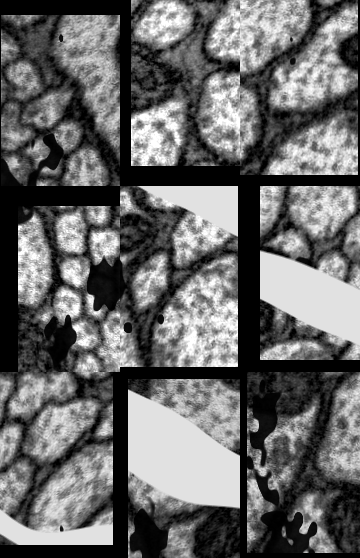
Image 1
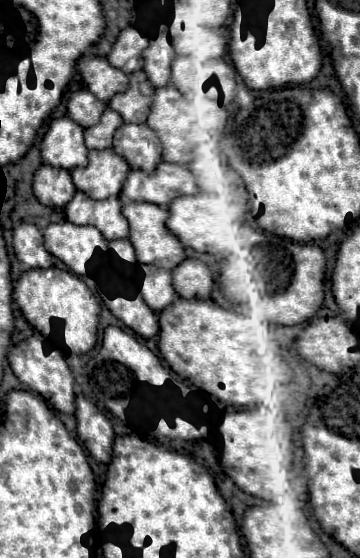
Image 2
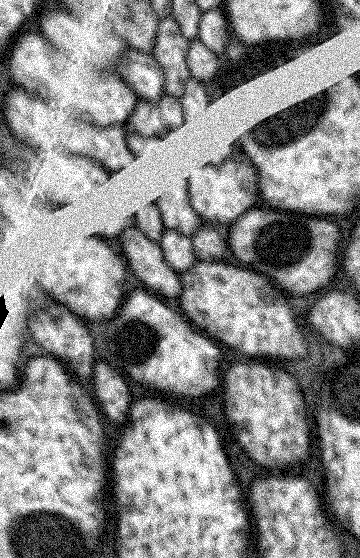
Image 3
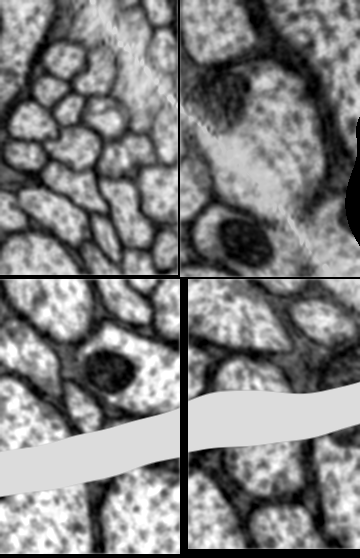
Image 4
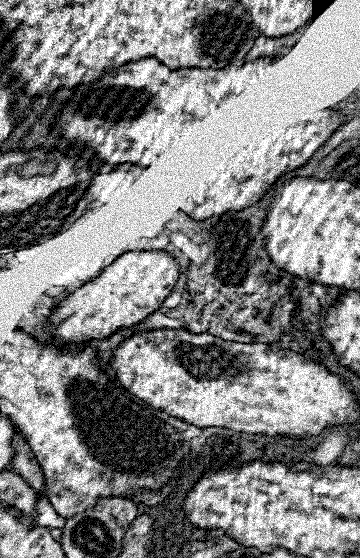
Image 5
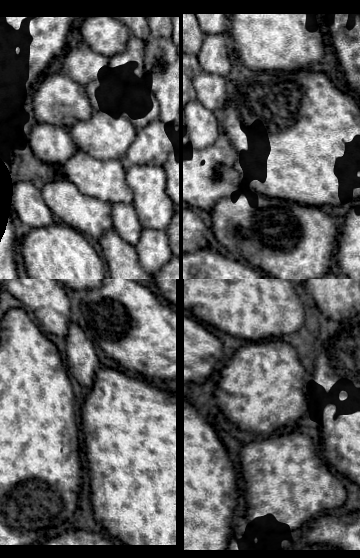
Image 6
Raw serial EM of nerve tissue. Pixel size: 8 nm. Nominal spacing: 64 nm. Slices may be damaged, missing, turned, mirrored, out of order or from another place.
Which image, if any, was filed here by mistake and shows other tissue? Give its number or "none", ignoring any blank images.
5

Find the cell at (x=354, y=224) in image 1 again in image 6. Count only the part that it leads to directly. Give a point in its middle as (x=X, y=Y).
(x=155, y=209)

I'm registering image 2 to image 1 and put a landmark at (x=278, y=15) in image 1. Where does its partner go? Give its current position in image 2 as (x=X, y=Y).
(x=198, y=347)

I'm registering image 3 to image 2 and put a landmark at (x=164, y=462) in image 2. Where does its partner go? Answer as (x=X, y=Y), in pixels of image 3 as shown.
(x=178, y=419)

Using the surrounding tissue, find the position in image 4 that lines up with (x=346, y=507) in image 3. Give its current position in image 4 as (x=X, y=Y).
(x=343, y=526)

